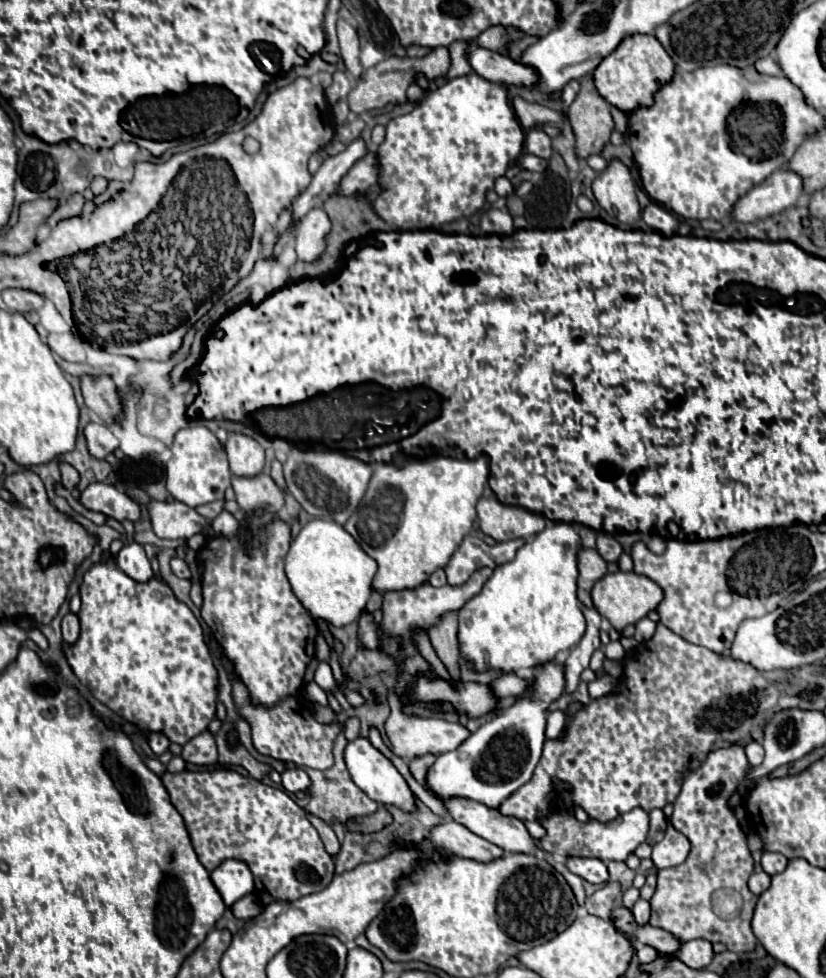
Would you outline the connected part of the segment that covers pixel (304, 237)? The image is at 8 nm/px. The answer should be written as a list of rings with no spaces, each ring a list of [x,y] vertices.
[[[312,209],[296,229],[296,253],[300,261],[318,261],[324,253],[326,237],[332,231],[332,223],[324,209]]]

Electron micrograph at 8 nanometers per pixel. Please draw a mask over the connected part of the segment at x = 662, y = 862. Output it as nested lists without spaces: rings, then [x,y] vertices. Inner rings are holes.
[[[668,825],[664,839],[656,843],[652,849],[652,861],[656,869],[676,867],[688,857],[688,853],[690,853],[690,841],[672,825]]]

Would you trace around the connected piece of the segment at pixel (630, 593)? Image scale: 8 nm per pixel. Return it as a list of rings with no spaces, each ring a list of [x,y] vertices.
[[[608,573],[600,581],[594,583],[592,587],[592,603],[596,611],[608,619],[608,623],[616,629],[622,631],[626,625],[640,621],[642,617],[648,615],[648,611],[656,609],[656,605],[662,601],[662,589],[650,581],[648,577],[636,575],[636,573]]]

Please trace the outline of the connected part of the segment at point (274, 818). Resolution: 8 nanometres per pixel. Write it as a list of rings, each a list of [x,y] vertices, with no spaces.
[[[210,767],[202,771],[180,771],[164,773],[162,783],[170,795],[172,805],[184,817],[192,847],[198,855],[198,861],[206,871],[216,869],[226,859],[244,861],[254,875],[254,891],[258,893],[260,903],[270,905],[274,901],[296,901],[304,895],[322,891],[334,877],[334,859],[326,853],[324,843],[312,823],[306,819],[306,811],[290,799],[288,793],[264,785],[254,777],[244,777],[226,767]]]

